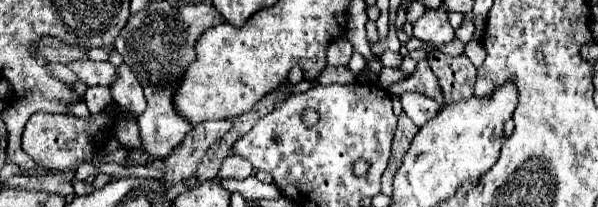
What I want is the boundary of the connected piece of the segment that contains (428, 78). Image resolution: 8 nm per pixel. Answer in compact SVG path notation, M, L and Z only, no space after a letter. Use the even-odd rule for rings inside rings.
M426 58L418 60L414 74L410 74L408 78L404 78L404 80L388 86L388 92L390 94L398 94L398 96L404 94L404 92L420 92L420 94L436 100L438 104L444 104L438 80L436 80L434 72L428 68L428 60Z

